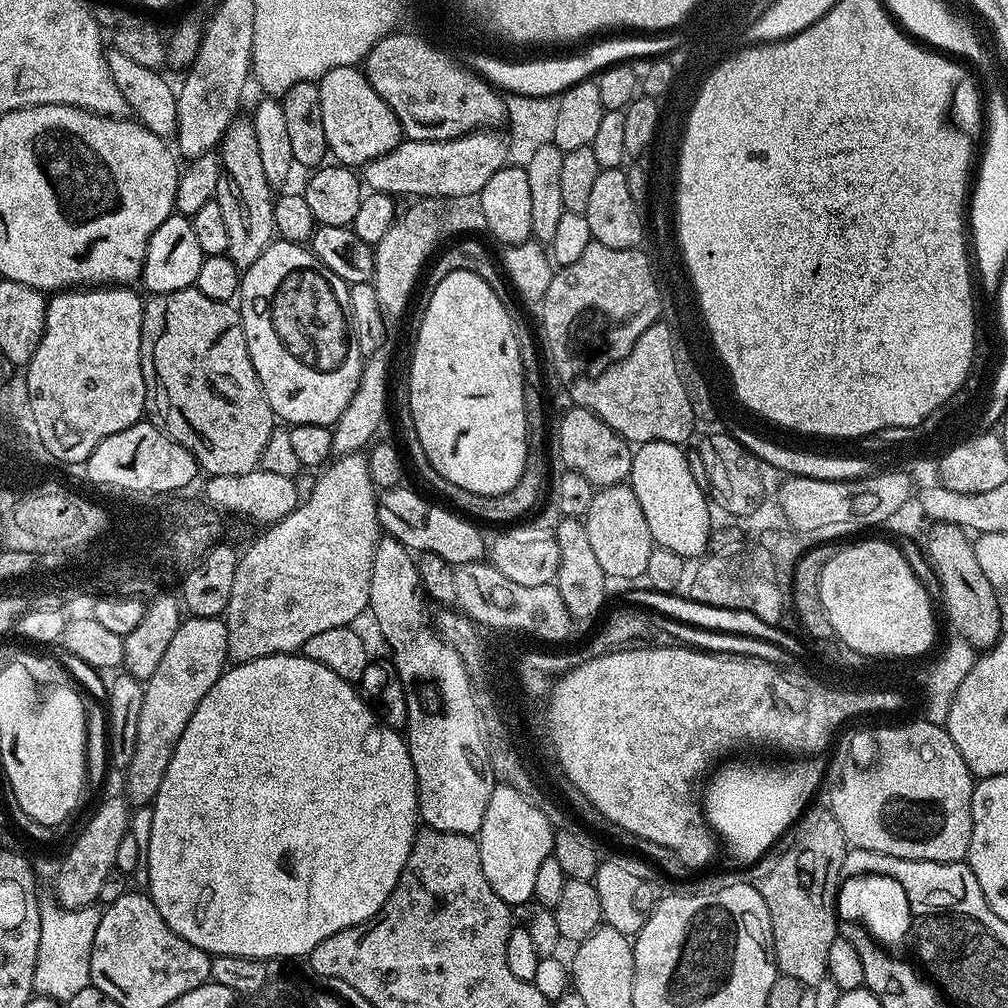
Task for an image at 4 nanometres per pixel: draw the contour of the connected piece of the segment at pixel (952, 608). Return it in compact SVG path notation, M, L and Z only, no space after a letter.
M950 522L933 523L922 547L930 567L940 583L939 599L944 600L944 612L955 631L962 635L976 650L987 650L996 643L1002 631L1000 625L1000 600L998 589L982 572L975 557L973 537L965 529Z

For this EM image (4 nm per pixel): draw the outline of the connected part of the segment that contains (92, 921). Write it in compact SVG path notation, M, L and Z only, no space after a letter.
M49 900L40 906L39 950L34 970L33 989L39 995L49 996L57 1002L66 1002L78 990L90 984L90 950L97 934L101 911L91 908L63 908Z

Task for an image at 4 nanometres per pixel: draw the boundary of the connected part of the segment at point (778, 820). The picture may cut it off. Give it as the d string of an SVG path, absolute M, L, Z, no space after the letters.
M817 754L789 761L782 767L725 763L709 777L702 794L704 814L736 863L755 865L798 821L822 782L826 768L822 759Z

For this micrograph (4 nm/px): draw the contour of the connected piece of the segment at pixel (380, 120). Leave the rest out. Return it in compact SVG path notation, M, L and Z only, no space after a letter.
M338 66L321 76L318 83L322 98L322 127L326 129L326 142L333 161L344 166L363 166L382 158L382 154L394 150L394 146L400 144L402 133L394 110L390 110L390 106L378 96L377 90L370 86L359 67Z

